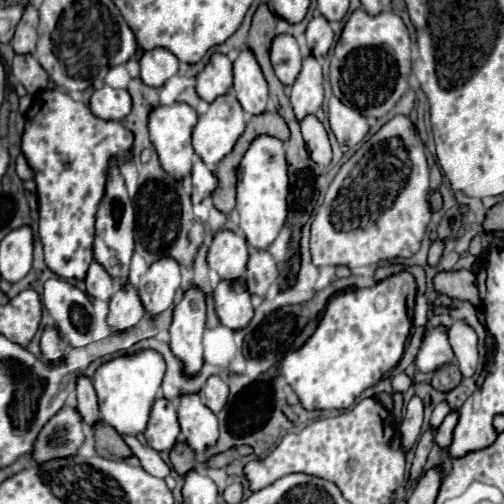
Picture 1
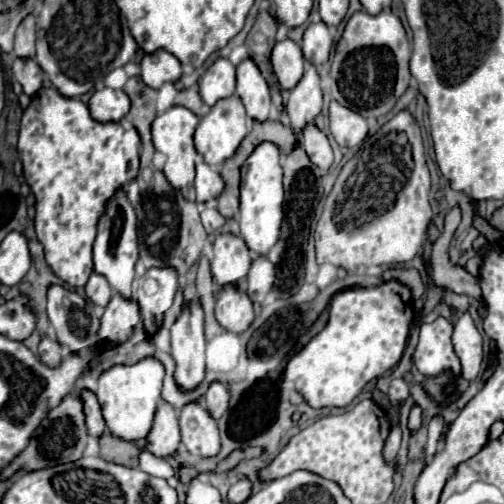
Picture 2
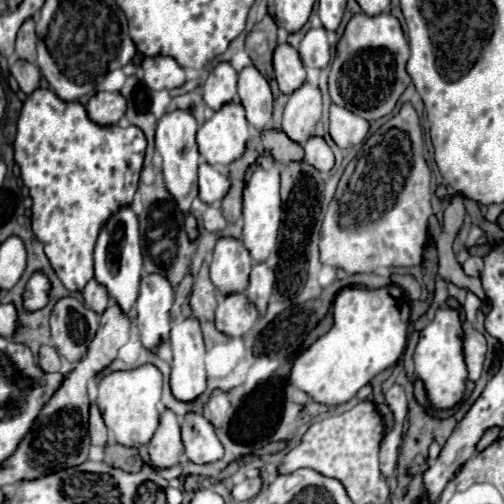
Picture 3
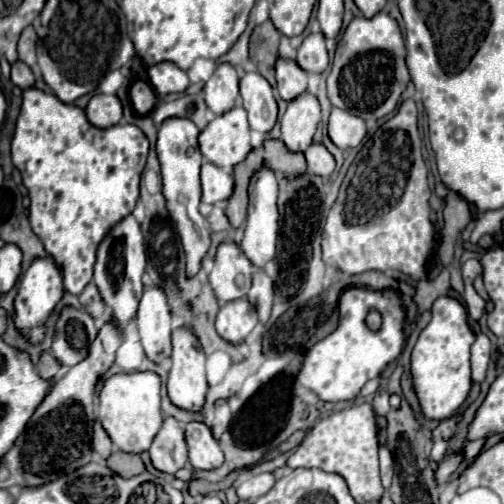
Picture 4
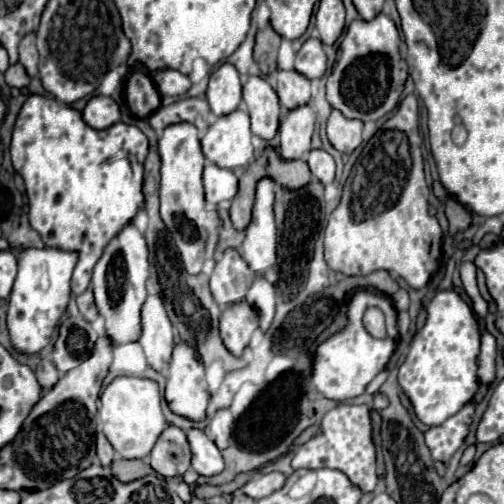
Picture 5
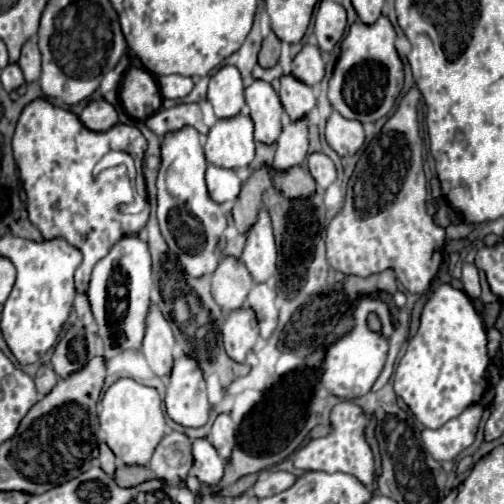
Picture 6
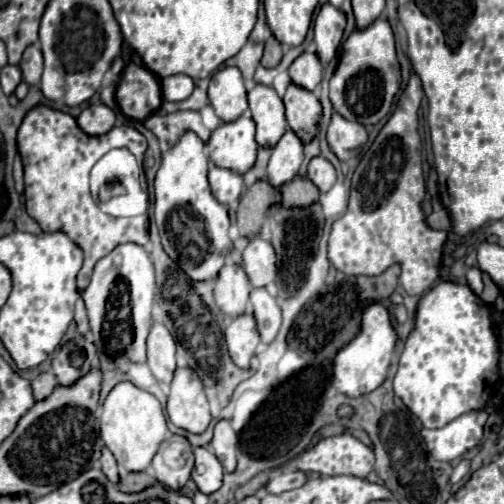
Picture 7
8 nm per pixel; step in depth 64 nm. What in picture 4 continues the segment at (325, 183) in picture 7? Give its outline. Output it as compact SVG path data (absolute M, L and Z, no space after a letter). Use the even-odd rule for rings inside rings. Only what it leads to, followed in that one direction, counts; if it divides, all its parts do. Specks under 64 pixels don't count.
M312 142L304 154L310 172L316 172L318 176L330 176L334 172L334 156L322 142Z

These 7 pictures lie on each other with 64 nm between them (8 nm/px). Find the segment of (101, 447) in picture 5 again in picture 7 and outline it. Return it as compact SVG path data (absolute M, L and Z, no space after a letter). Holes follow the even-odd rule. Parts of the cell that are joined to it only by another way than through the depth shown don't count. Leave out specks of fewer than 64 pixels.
M102 448L100 464L102 464L102 472L108 476L108 480L112 480L114 484L118 484L118 468L116 468L116 458L112 456L112 452L108 452L108 448Z

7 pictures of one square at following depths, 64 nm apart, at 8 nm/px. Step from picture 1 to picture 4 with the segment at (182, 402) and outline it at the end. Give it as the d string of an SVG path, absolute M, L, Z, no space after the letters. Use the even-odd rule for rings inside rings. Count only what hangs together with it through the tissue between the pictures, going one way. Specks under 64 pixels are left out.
M188 422L184 426L184 436L188 444L188 460L194 468L210 470L224 462L224 452L204 422Z

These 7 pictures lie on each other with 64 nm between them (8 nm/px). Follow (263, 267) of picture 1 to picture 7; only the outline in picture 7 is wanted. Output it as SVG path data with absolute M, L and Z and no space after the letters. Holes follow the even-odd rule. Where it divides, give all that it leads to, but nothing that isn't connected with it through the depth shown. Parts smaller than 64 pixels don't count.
M254 288L250 292L250 304L252 304L252 314L258 322L258 332L264 344L270 344L282 324L282 312L276 304L276 298L268 294L266 288Z

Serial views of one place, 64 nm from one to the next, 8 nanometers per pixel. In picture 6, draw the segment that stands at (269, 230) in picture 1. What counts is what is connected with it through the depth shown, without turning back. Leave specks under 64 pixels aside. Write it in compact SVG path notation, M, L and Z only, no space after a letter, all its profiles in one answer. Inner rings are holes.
M262 208L256 224L250 228L242 262L256 282L266 282L276 272L276 244L268 212Z

